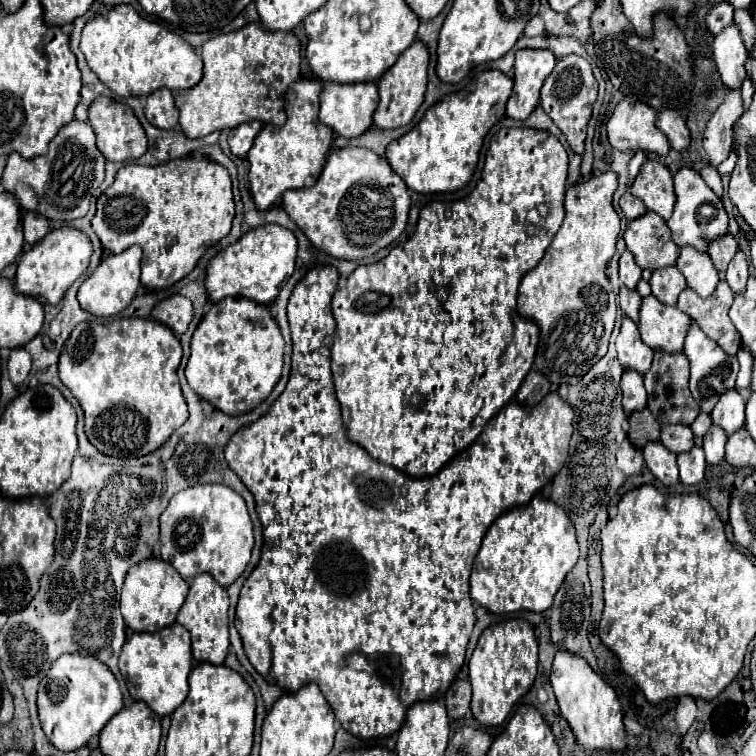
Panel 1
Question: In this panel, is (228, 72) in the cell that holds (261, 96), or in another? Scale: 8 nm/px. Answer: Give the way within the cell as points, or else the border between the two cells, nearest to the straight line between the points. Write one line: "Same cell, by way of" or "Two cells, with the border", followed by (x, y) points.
Same cell, by way of (239, 85)

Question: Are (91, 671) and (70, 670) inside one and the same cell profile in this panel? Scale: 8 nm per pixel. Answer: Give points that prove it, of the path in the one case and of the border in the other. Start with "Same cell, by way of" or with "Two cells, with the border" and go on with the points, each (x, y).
Same cell, by way of (80, 673)

